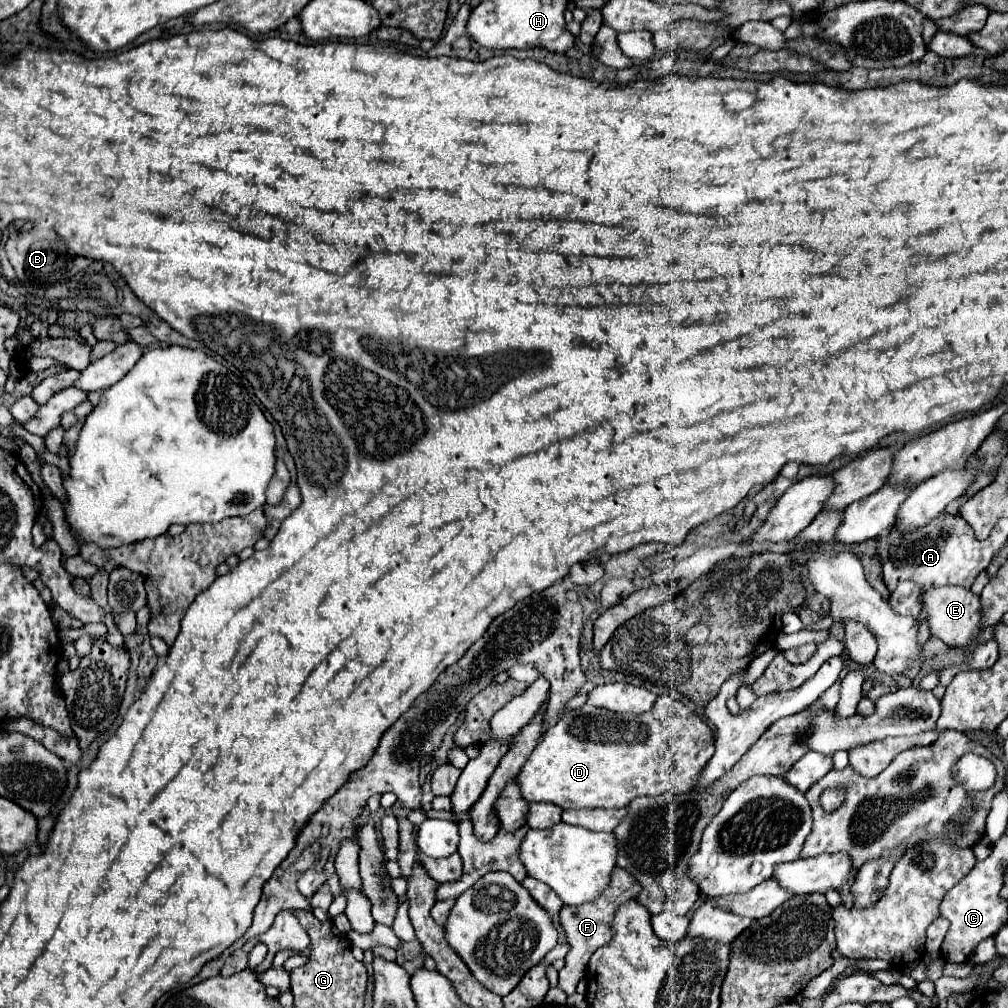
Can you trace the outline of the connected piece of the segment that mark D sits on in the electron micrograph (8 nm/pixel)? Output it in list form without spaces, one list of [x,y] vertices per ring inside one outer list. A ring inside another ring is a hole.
[[[661,695],[653,707],[653,711],[645,715],[633,713],[613,713],[603,707],[583,705],[581,709],[567,711],[557,725],[549,727],[543,735],[543,741],[533,749],[527,759],[523,771],[517,775],[517,783],[521,785],[521,795],[533,801],[549,801],[559,805],[561,809],[585,809],[585,807],[603,807],[615,809],[629,805],[639,795],[663,795],[663,793],[687,793],[691,791],[697,775],[711,759],[715,751],[715,739],[709,727],[701,721],[697,713],[693,713],[681,701],[671,699],[669,695]]]

